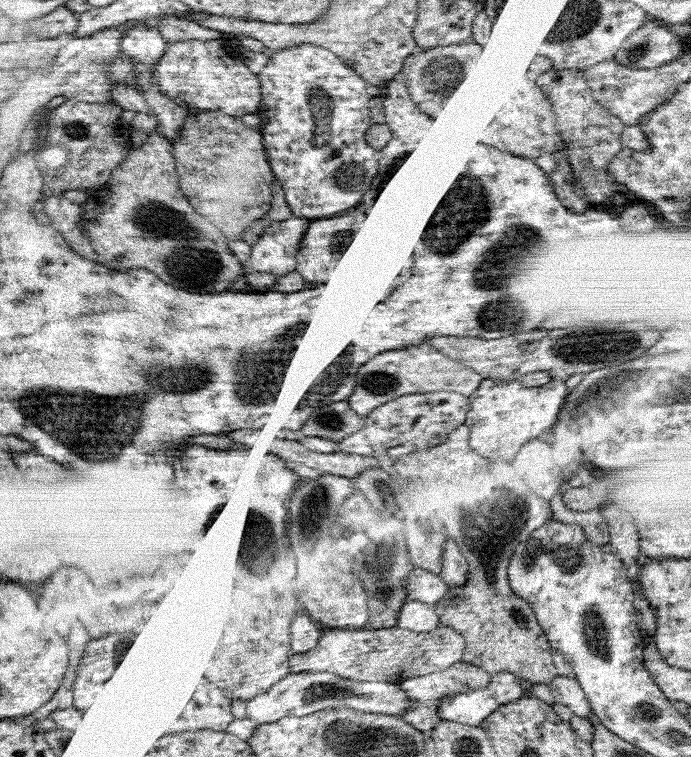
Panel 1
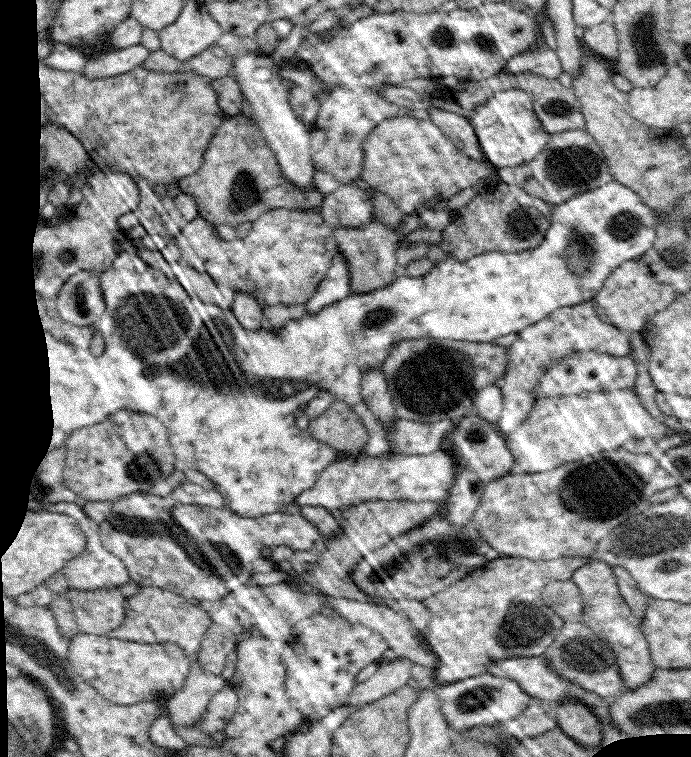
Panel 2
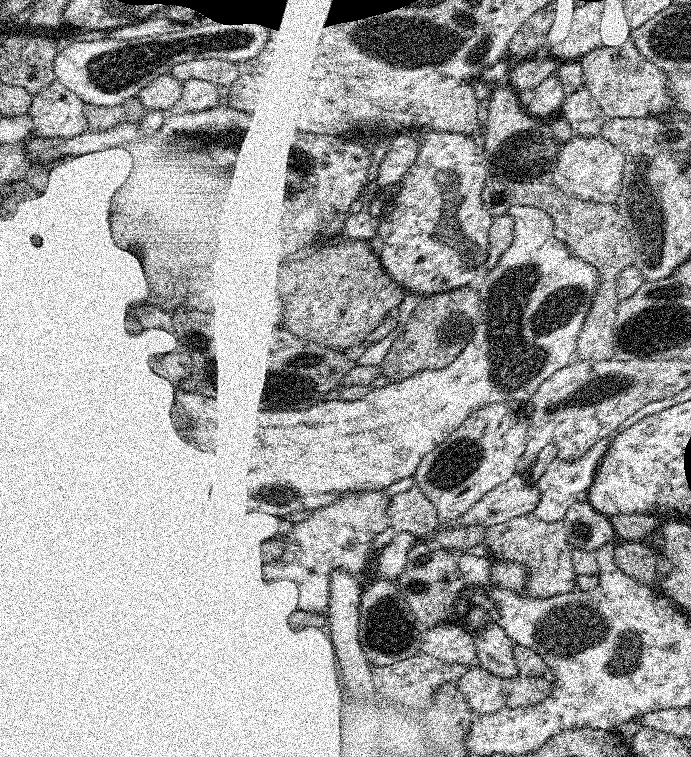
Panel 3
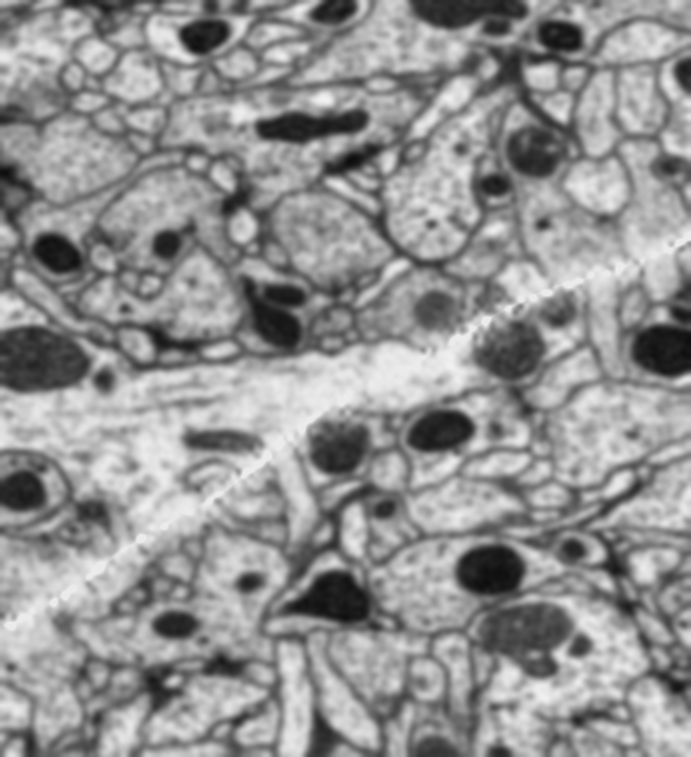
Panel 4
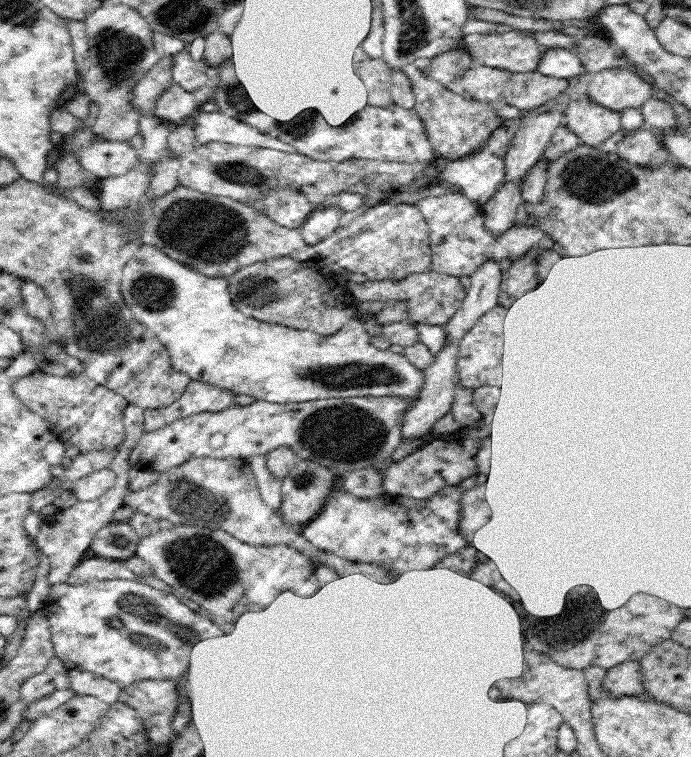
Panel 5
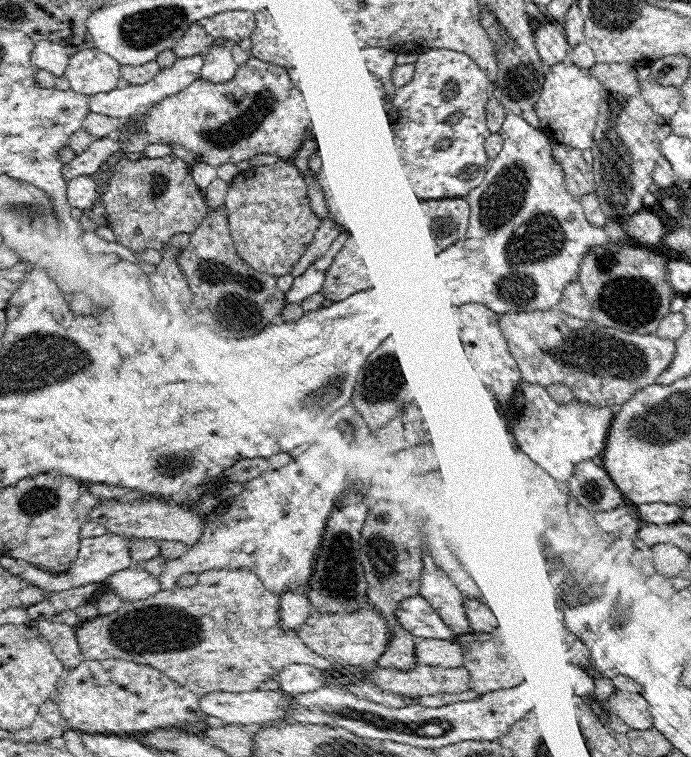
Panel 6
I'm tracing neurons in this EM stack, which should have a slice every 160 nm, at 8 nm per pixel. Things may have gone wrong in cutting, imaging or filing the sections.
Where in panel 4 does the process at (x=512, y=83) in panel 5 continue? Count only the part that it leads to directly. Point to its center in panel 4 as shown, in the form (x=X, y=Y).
(x=184, y=80)

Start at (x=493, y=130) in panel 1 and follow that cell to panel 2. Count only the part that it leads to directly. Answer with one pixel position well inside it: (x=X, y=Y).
(x=670, y=103)

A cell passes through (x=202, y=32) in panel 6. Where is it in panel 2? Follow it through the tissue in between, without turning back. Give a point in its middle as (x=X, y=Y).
(x=287, y=2)

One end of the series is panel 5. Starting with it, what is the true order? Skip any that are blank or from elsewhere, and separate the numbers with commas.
5, 2, 4, 3, 6, 1

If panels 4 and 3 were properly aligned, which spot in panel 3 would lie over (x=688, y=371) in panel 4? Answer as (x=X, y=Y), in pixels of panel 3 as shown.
(x=684, y=343)

